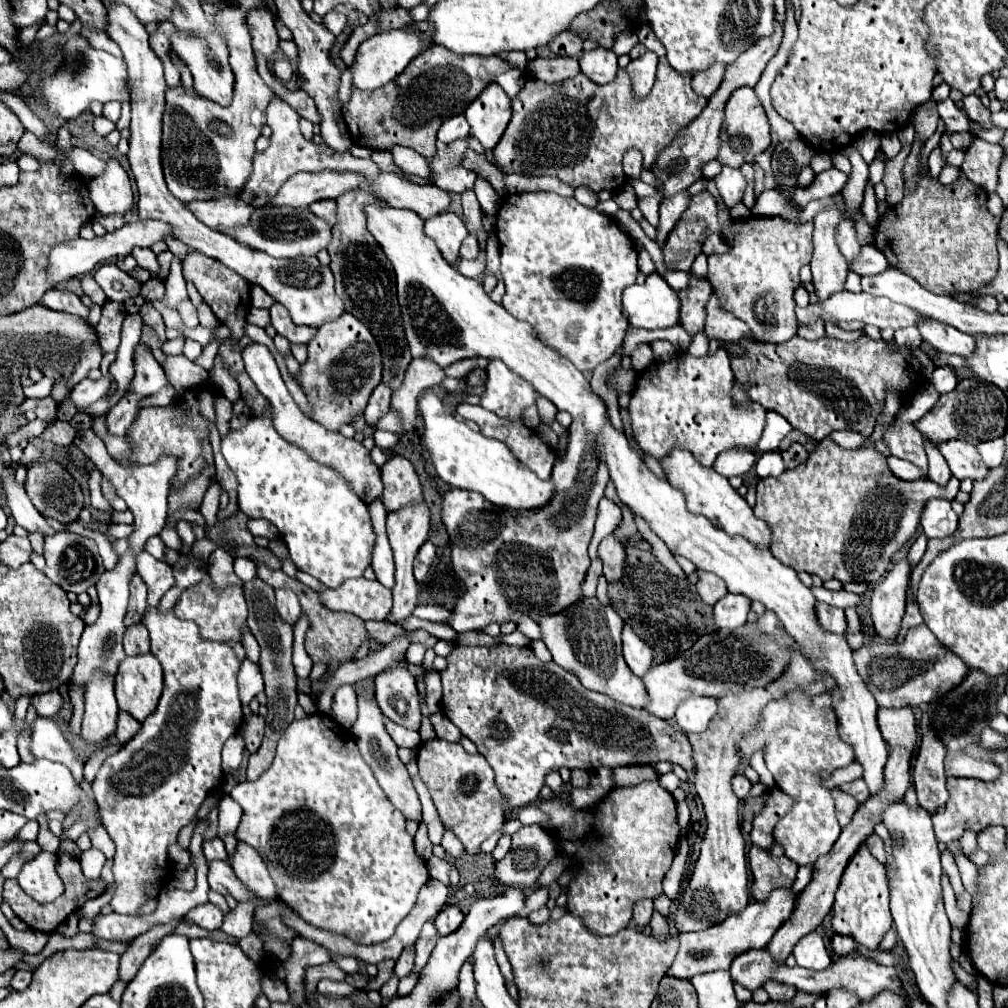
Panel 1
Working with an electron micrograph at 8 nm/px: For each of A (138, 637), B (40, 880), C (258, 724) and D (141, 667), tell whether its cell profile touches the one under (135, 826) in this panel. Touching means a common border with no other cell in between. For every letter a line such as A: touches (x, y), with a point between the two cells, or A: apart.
A: touches (148, 634)
B: apart
C: touches (241, 724)
D: touches (163, 683)

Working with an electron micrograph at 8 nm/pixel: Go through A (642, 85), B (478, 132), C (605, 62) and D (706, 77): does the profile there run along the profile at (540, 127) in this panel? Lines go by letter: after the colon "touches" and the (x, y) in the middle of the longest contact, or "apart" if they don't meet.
A: touches (653, 82)
B: touches (507, 124)
C: touches (595, 82)
D: touches (695, 90)

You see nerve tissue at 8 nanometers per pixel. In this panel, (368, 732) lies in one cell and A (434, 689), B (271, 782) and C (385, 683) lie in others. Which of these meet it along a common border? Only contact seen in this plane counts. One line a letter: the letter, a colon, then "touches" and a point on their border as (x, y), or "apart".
A: apart
B: touches (379, 784)
C: touches (378, 705)

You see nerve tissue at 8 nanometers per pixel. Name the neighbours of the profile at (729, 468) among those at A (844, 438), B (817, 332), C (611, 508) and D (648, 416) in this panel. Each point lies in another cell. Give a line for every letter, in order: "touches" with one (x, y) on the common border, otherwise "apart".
A: apart
B: apart
C: apart
D: touches (719, 454)

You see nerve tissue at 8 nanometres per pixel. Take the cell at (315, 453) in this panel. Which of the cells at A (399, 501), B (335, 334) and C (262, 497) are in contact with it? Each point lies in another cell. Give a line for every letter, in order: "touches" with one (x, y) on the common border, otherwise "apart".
A: touches (382, 483)
B: touches (323, 426)
C: touches (313, 460)

